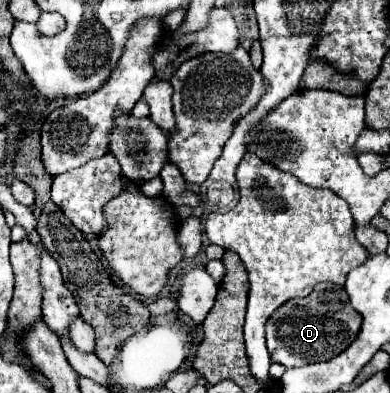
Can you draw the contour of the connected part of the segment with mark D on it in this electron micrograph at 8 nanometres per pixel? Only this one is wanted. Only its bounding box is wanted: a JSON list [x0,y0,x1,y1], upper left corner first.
[265,283,361,367]

